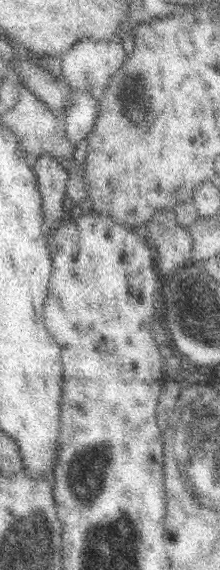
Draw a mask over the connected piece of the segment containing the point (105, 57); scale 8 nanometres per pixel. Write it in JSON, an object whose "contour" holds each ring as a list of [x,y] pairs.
{"contour":[[[82,37],[60,58],[62,78],[73,89],[91,89],[100,100],[104,85],[122,66],[126,55],[125,51],[115,53],[103,42]]]}

